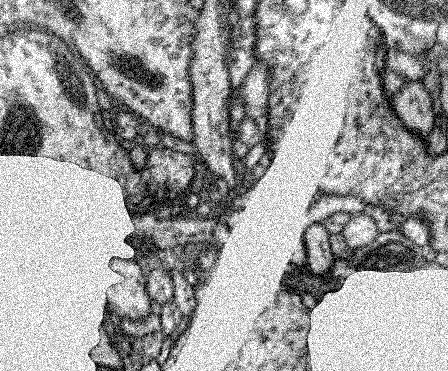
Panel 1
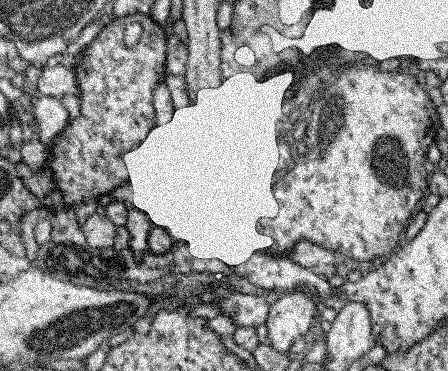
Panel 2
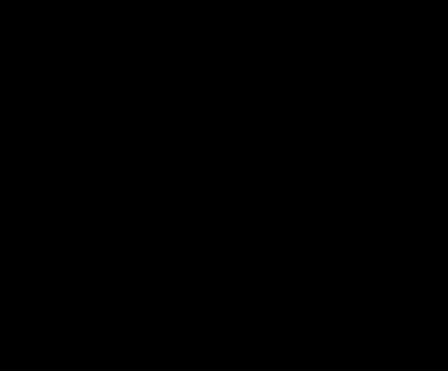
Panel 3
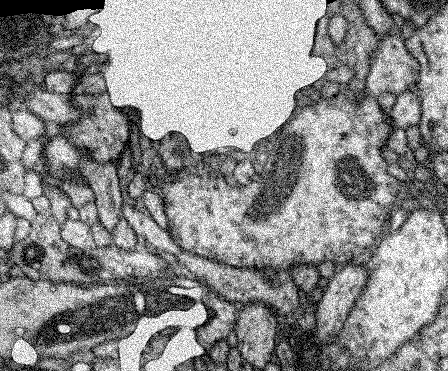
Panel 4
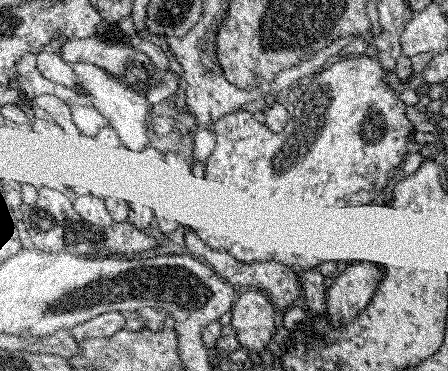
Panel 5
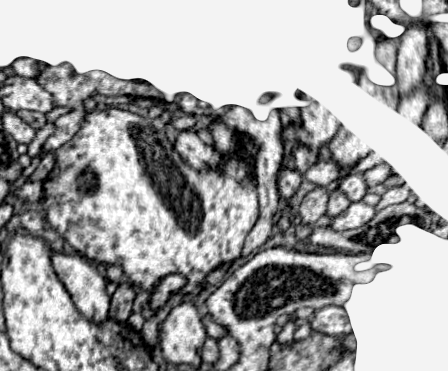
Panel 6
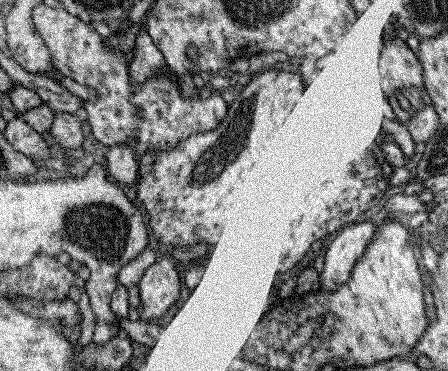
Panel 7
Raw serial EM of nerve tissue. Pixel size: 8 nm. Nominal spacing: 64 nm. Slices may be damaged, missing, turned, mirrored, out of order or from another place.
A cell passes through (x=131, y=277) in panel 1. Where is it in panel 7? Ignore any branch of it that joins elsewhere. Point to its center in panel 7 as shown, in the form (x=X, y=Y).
(x=160, y=287)

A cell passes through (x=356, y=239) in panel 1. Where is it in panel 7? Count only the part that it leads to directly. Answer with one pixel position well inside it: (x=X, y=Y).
(x=20, y=135)

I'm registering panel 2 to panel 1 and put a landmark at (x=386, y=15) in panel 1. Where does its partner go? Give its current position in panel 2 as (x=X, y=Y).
(x=67, y=39)

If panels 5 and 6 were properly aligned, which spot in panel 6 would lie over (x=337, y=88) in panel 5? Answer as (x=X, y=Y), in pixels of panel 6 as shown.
(x=118, y=125)

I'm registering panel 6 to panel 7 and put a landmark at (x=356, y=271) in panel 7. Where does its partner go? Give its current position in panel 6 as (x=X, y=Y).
(x=67, y=297)

